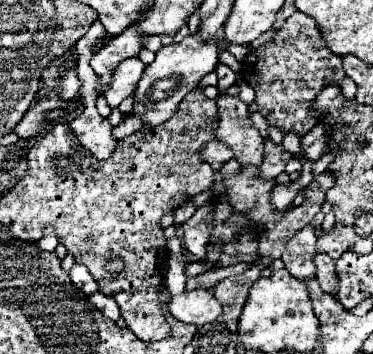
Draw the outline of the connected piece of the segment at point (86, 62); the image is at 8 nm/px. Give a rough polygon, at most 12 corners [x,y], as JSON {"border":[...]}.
{"border":[[96,21],[76,43],[84,109],[68,123],[78,143],[108,159],[118,141],[100,117],[98,76],[90,67],[92,43],[106,29]]}

